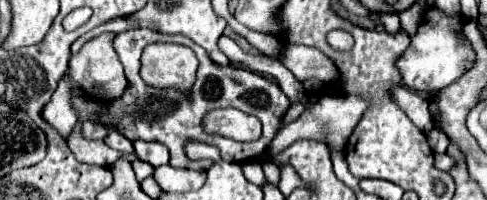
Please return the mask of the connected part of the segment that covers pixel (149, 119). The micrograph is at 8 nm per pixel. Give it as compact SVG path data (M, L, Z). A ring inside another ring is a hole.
M148 28L129 30L116 36L114 48L120 62L124 64L124 72L126 72L130 86L126 88L124 96L118 102L114 102L114 106L100 106L94 100L86 100L84 92L74 88L74 106L78 110L78 116L82 120L94 118L94 120L106 124L108 128L116 128L130 140L140 138L140 140L152 140L152 142L166 144L170 150L170 166L172 168L192 168L192 170L208 170L210 168L210 160L192 162L186 158L184 142L188 138L196 138L196 140L210 142L210 144L218 146L220 156L226 162L246 164L246 162L262 156L266 152L266 148L270 146L270 142L274 140L274 136L282 128L282 118L290 108L290 100L286 98L286 94L280 90L280 86L276 82L272 82L270 78L266 78L262 74L244 70L244 68L214 64L204 48L200 48L198 44L194 44L190 38L186 38L182 34L160 34L160 32L154 32ZM152 42L176 42L176 44L182 44L182 46L188 46L194 50L194 54L200 60L200 68L198 68L196 84L192 88L192 100L186 100L180 92L156 90L156 88L150 88L148 84L144 84L144 80L140 78L140 72L138 72L140 54L142 54L144 46L148 46ZM216 108L236 108L236 110L256 116L262 122L262 136L254 142L236 142L236 140L230 140L220 134L204 132L202 120L210 110L216 110Z

